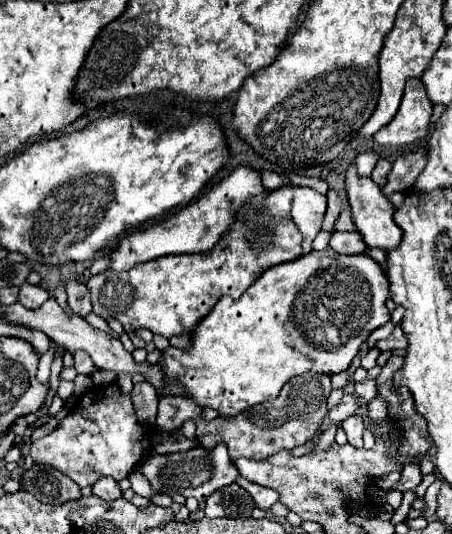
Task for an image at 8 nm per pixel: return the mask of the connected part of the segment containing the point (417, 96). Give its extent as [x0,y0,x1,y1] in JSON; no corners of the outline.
[373,78,433,146]

